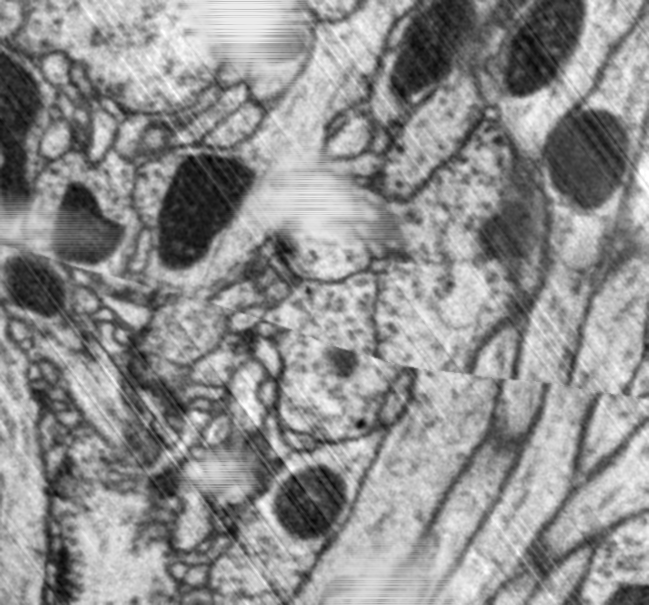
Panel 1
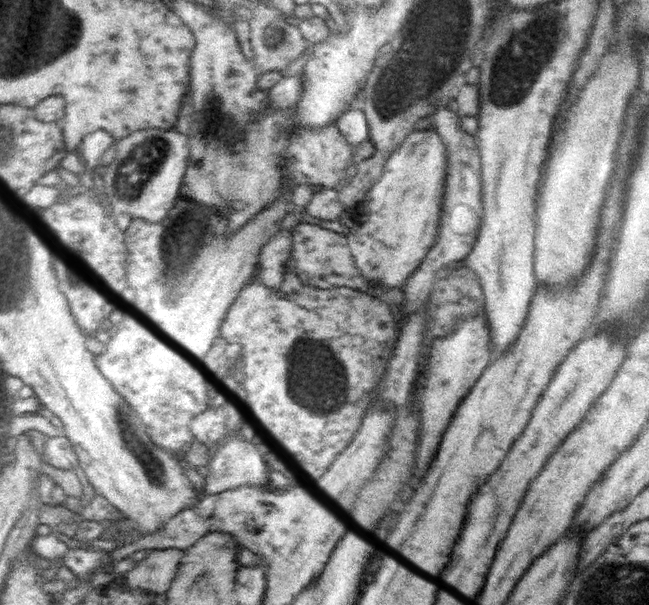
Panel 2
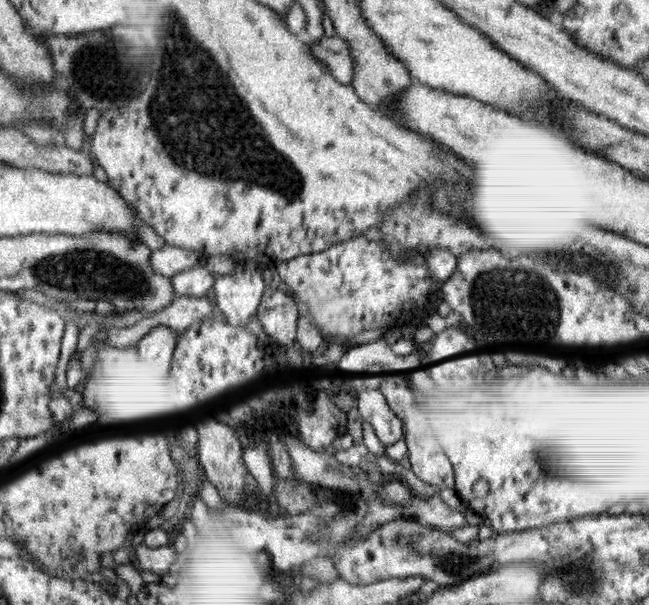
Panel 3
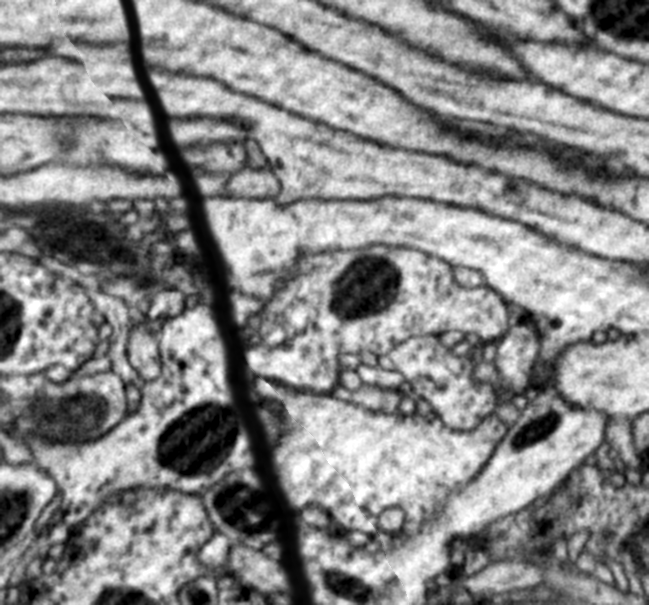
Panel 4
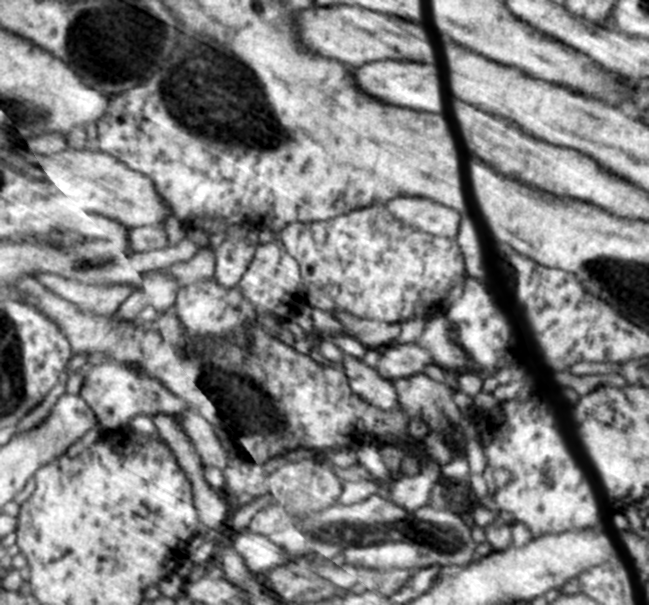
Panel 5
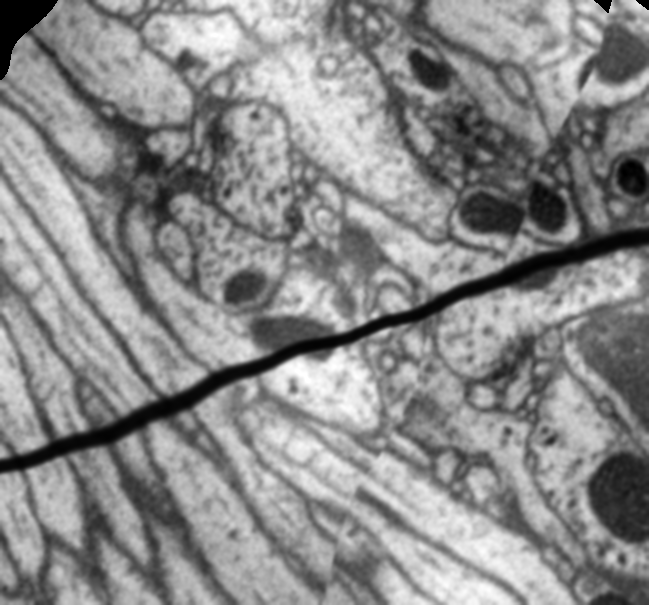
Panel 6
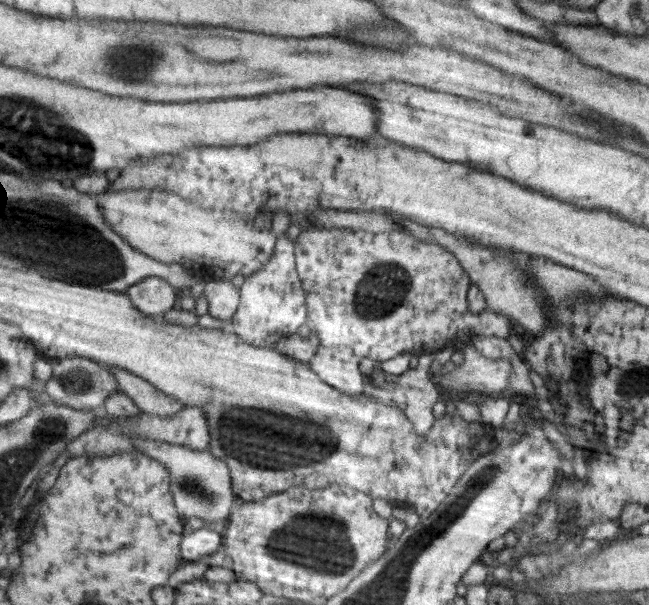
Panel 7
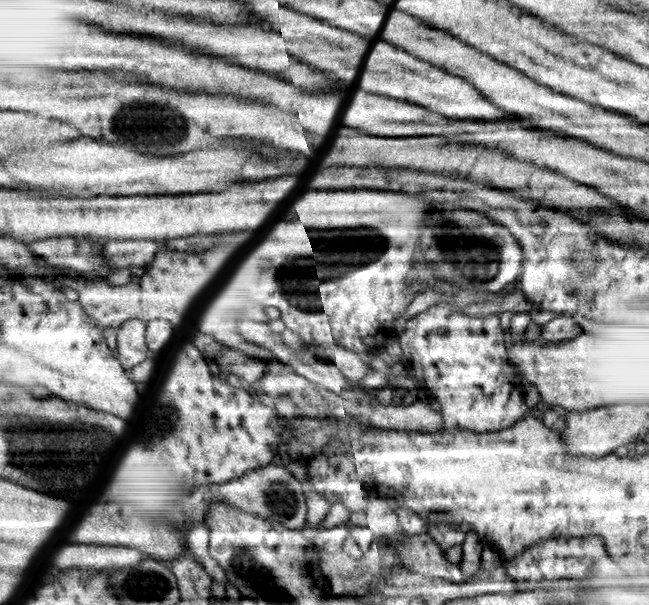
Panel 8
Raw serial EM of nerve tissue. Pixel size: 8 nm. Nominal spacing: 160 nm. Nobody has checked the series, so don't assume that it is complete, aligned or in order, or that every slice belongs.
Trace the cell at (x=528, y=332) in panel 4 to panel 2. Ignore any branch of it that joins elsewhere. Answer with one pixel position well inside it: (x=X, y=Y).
(x=238, y=464)

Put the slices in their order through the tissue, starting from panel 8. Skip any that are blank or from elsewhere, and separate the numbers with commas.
8, 6, 4, 2, 7, 1, 5, 3

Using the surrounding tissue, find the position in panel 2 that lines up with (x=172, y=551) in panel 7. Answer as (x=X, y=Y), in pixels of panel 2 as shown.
(x=95, y=122)

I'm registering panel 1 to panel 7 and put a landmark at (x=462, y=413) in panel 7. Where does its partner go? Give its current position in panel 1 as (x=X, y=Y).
(x=203, y=416)

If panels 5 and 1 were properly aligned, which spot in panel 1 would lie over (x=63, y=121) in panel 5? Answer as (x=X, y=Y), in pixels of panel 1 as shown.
(x=526, y=82)

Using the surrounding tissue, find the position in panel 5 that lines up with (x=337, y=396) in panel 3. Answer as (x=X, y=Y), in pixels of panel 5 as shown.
(x=345, y=395)

